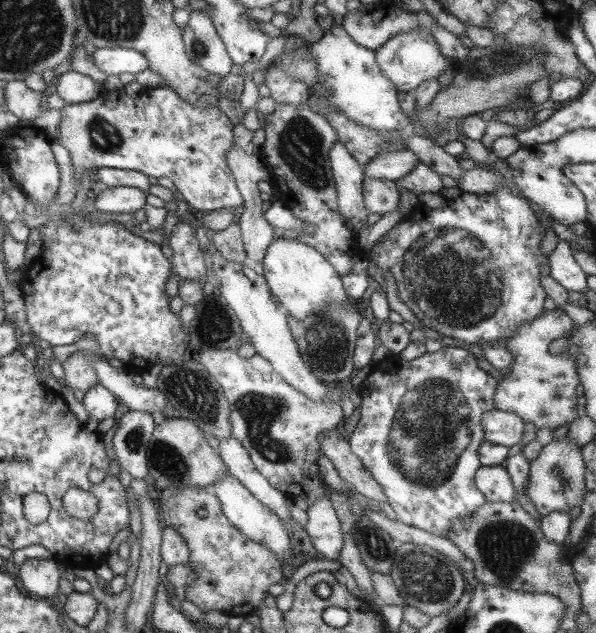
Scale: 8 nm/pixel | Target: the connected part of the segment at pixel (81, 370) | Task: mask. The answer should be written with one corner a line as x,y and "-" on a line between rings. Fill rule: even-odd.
73,352
61,362
64,377
63,385
68,385
72,390
79,389
85,392
97,381
91,359
82,352

